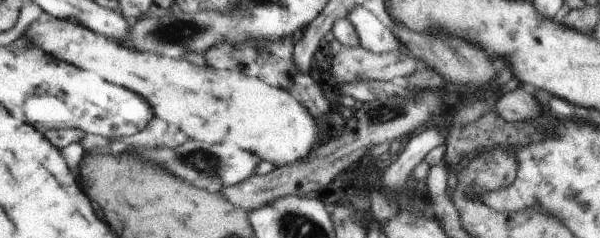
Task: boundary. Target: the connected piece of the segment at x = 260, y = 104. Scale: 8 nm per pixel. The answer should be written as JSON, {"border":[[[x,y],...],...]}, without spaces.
{"border":[[[66,18],[48,19],[45,22],[34,20],[21,35],[30,43],[28,46],[43,49],[49,57],[77,65],[80,69],[95,72],[110,83],[135,91],[145,97],[154,110],[155,117],[178,125],[190,139],[207,144],[234,143],[238,147],[269,161],[275,168],[306,160],[310,149],[320,139],[314,115],[306,107],[294,103],[294,99],[284,88],[270,85],[259,76],[249,76],[238,70],[213,68],[204,64],[198,66],[184,58],[166,57],[157,53],[141,52],[96,33],[84,24]]]}

